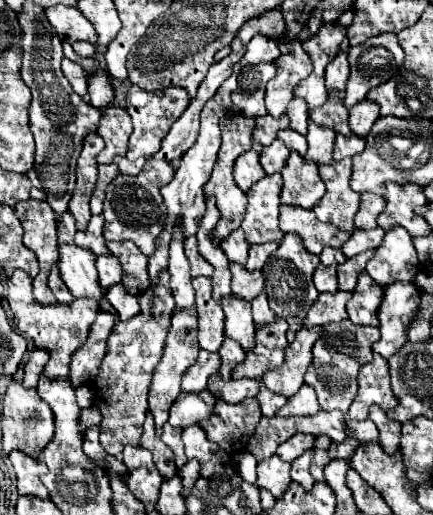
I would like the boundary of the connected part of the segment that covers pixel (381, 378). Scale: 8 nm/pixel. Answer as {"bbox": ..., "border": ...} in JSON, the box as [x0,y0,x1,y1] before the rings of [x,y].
{"bbox":[348,353,396,419],"border":[[[374,353],[374,359],[366,363],[358,373],[358,395],[350,405],[348,417],[350,419],[366,419],[372,405],[388,411],[394,409],[396,397],[390,387],[390,373],[388,361]]]}

